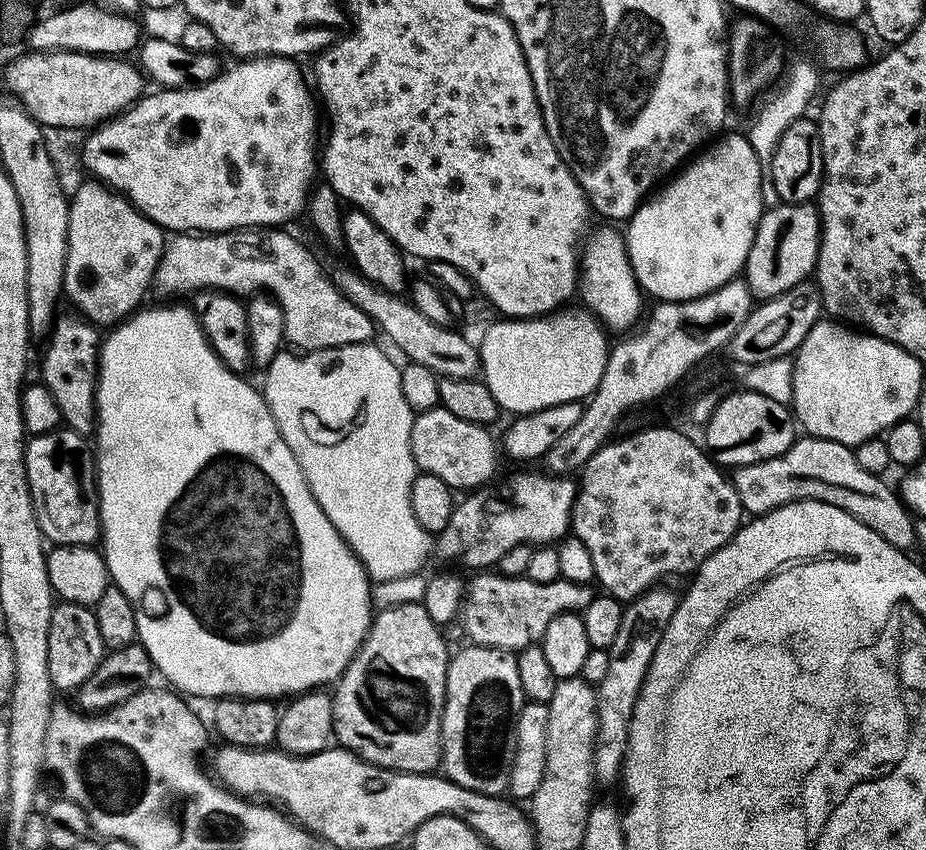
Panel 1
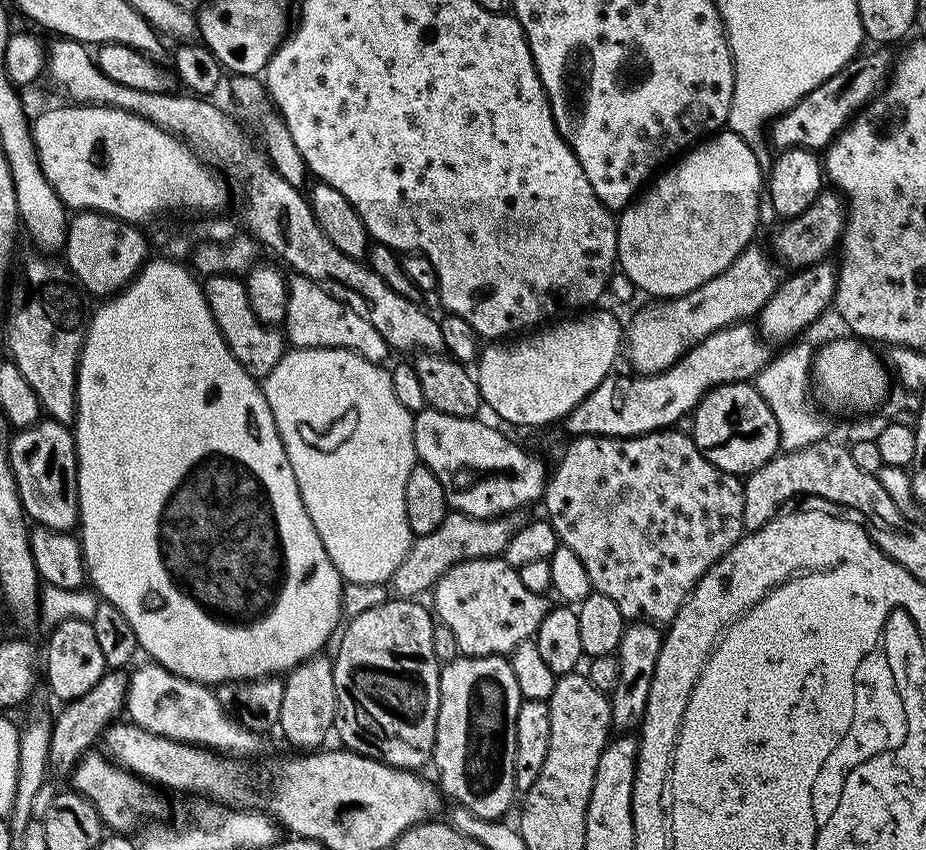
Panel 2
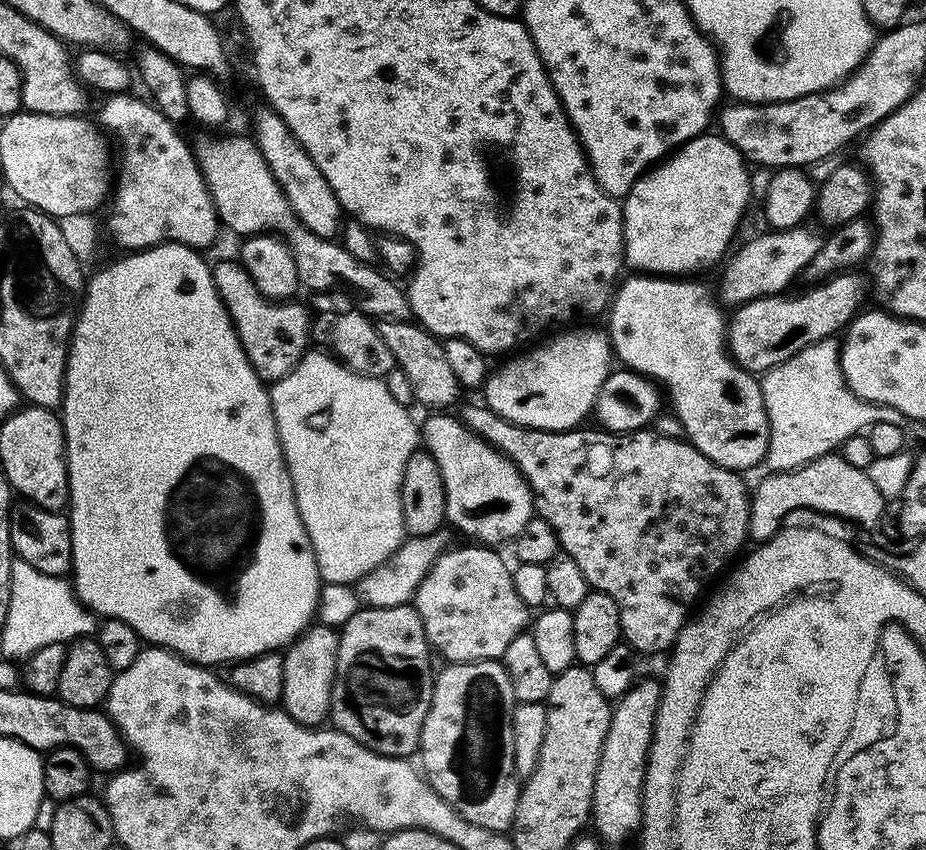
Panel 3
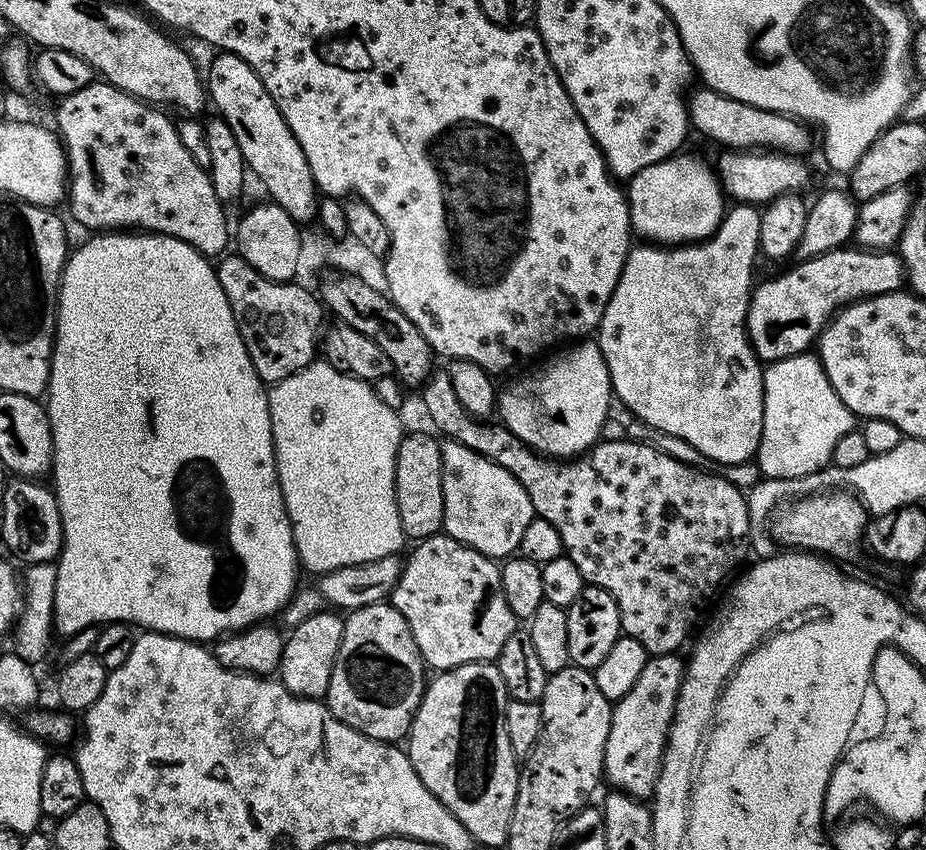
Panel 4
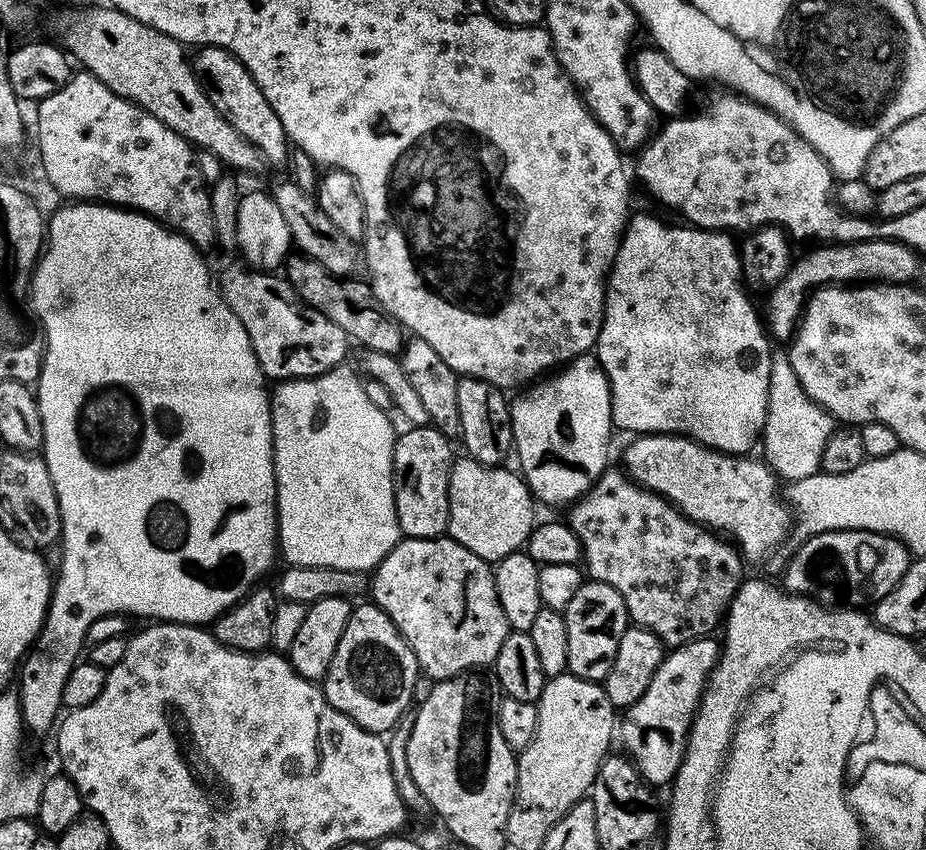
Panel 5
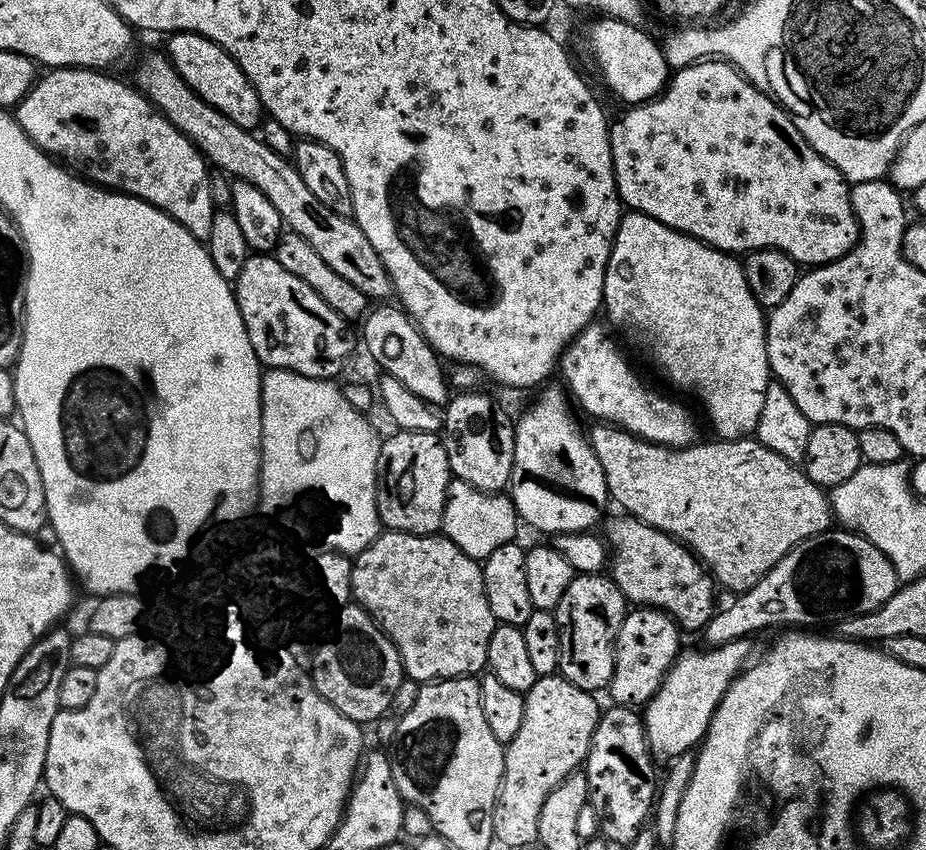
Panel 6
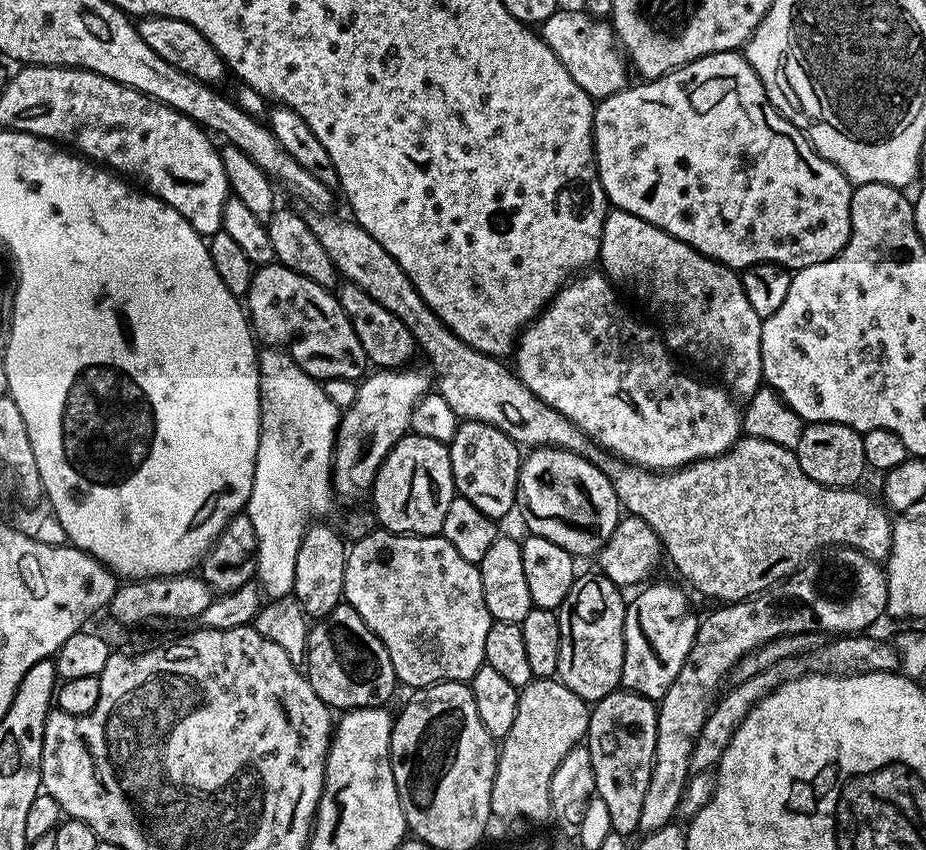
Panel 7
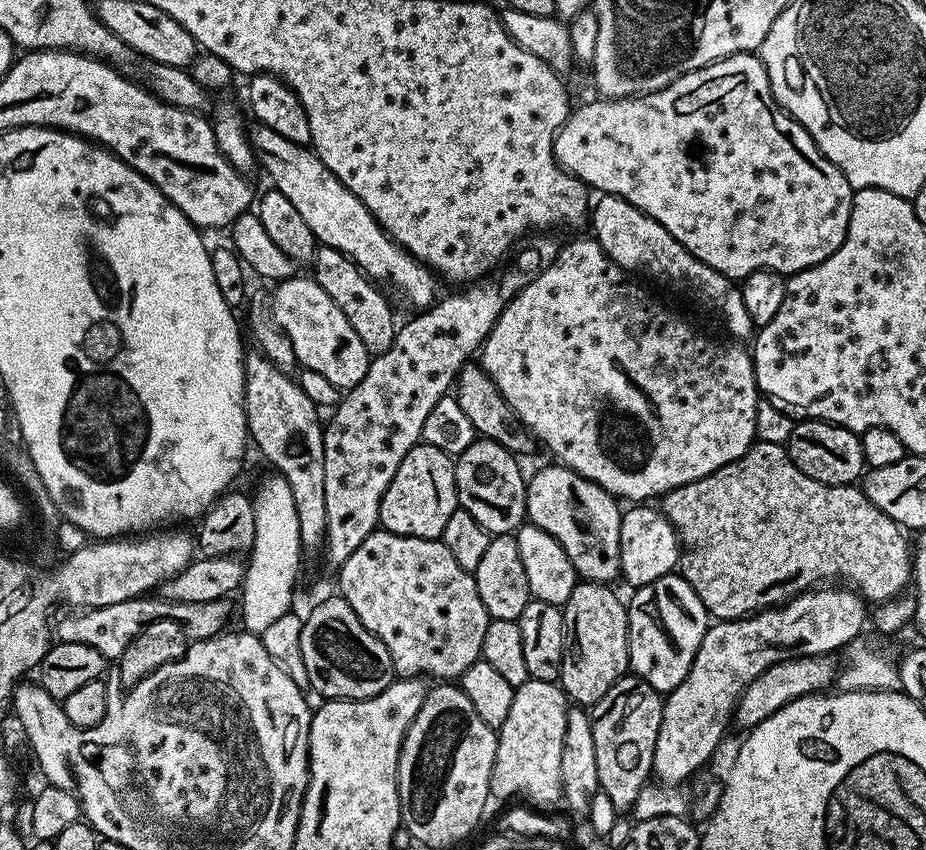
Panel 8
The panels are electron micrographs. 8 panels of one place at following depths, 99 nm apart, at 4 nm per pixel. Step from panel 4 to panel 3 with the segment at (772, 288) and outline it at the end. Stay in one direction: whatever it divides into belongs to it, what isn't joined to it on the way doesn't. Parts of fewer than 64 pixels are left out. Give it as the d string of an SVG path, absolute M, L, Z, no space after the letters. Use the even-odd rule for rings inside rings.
M851 271L836 273L822 283L810 286L812 288L798 296L788 296L790 294L764 296L739 305L729 317L726 337L733 360L746 371L758 376L794 357L808 345L833 337L840 329L843 331L855 319L865 294L868 294L867 285L865 283L863 285L861 278L856 274Z

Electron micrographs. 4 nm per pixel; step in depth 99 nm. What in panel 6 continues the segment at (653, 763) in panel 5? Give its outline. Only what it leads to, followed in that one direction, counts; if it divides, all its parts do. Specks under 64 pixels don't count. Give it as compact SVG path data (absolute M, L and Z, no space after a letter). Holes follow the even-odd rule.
M751 639L732 640L728 644L718 644L715 646L704 646L704 649L692 648L689 652L681 651L672 662L672 667L668 669L664 680L660 683L660 688L647 704L642 708L642 719L644 722L644 737L648 739L648 750L657 761L665 760L671 762L676 756L683 752L691 752L703 741L704 735L708 732L708 727L712 721L714 710L722 702L726 690L732 681L749 667L752 656Z

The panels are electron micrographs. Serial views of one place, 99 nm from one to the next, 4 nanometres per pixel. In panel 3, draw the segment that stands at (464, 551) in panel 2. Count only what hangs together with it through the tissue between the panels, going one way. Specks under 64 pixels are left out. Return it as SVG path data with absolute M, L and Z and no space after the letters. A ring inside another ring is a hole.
M441 530L425 536L405 538L398 550L394 550L394 554L386 558L386 562L382 562L356 581L354 589L359 603L370 608L389 608L409 603L415 597L418 586L422 584L422 578L426 578L434 562L442 553L447 552L453 543L451 535L453 536L451 531Z

